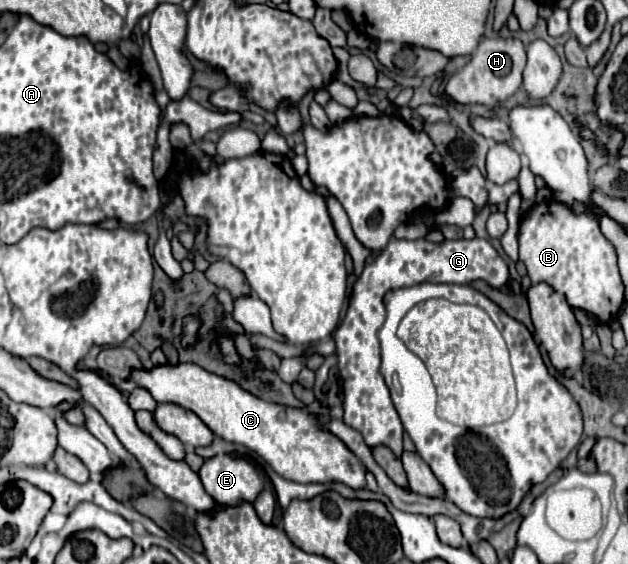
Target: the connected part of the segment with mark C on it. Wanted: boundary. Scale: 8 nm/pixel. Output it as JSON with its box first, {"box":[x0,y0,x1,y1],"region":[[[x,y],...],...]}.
{"box":[132,364,366,490],"region":[[[196,364],[134,370],[132,380],[146,388],[156,402],[172,402],[192,410],[216,436],[254,450],[272,466],[274,472],[282,474],[282,478],[290,478],[302,484],[342,482],[354,490],[366,488],[366,474],[358,458],[354,458],[354,454],[340,438],[322,430],[314,416],[304,414],[298,408],[266,402],[240,388],[236,382],[206,372]]]}

